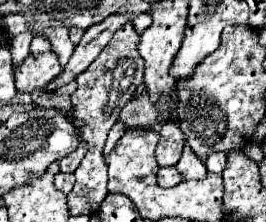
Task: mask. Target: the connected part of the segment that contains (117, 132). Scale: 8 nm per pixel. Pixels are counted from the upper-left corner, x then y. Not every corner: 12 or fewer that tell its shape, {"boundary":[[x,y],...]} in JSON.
{"boundary":[[116,122],[108,132],[104,154],[116,146],[126,132],[122,122]]}

